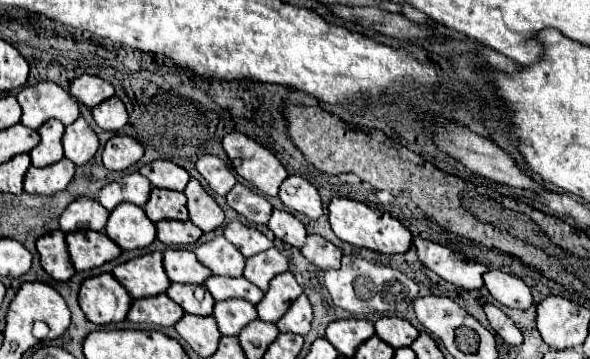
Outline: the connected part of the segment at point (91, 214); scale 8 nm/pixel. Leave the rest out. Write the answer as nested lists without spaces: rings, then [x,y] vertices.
[[[78,198],[60,216],[60,230],[62,232],[76,232],[76,230],[104,230],[108,222],[108,210],[100,206],[100,202],[92,198]]]

